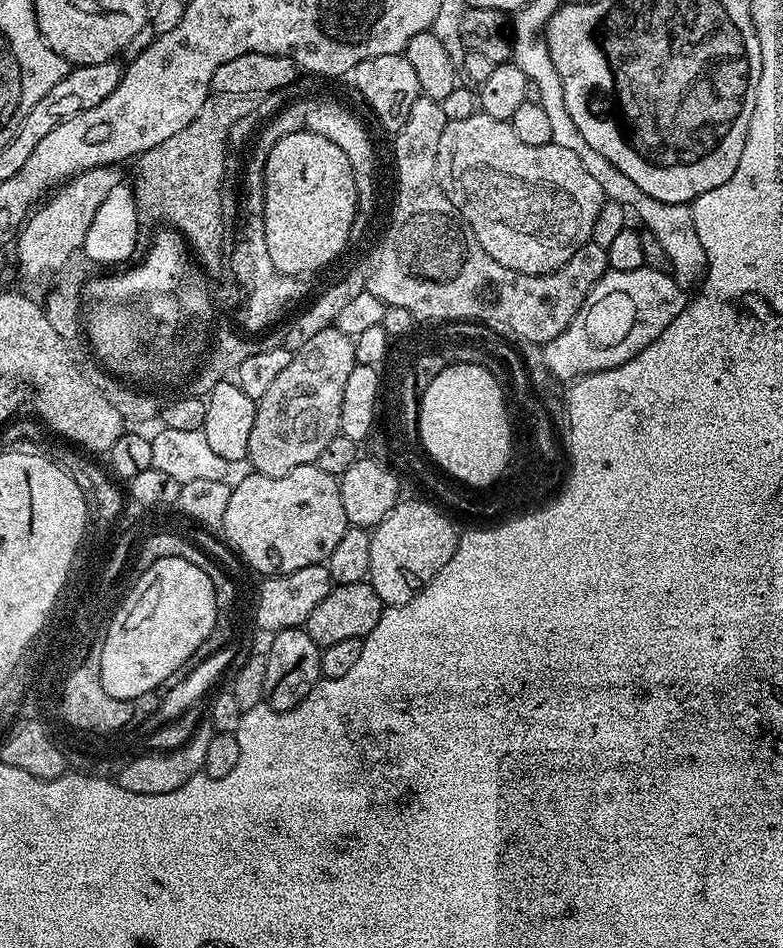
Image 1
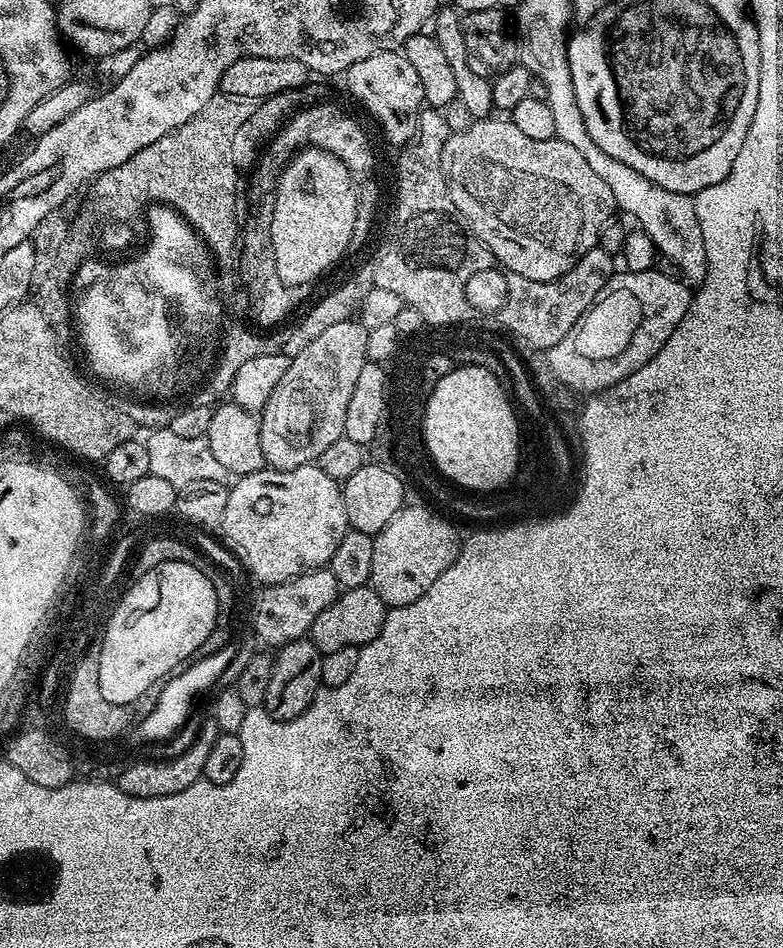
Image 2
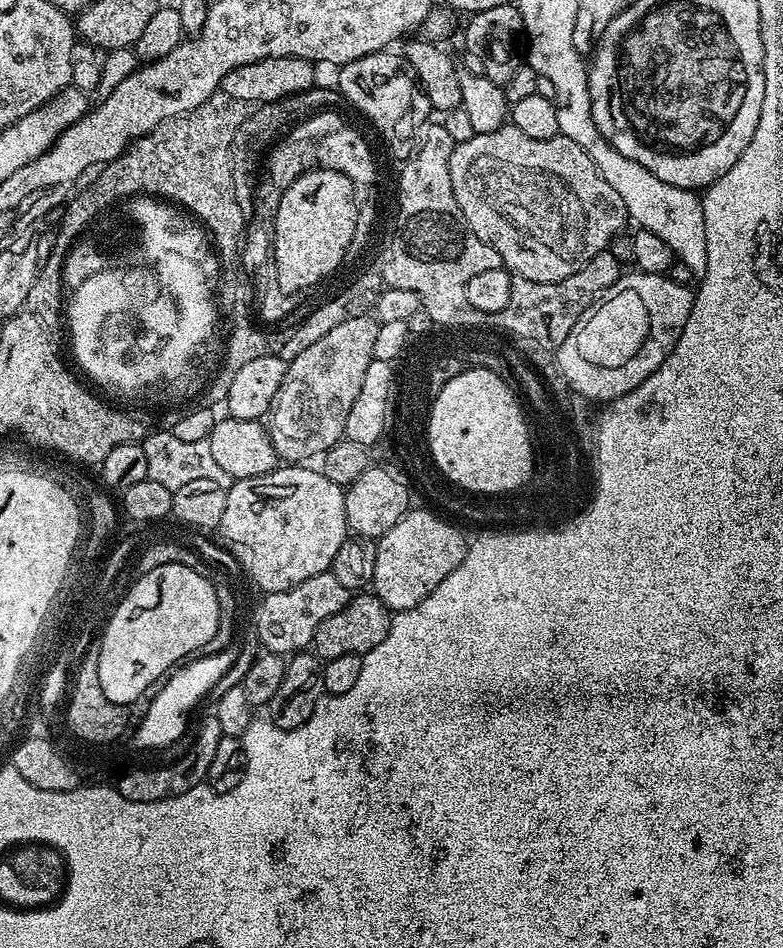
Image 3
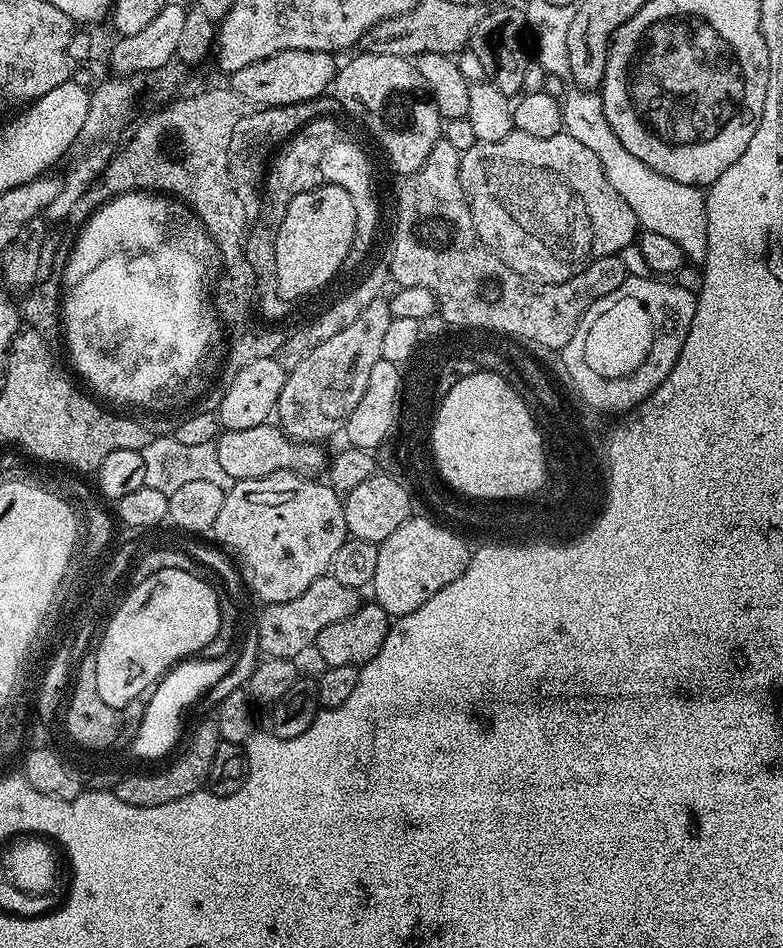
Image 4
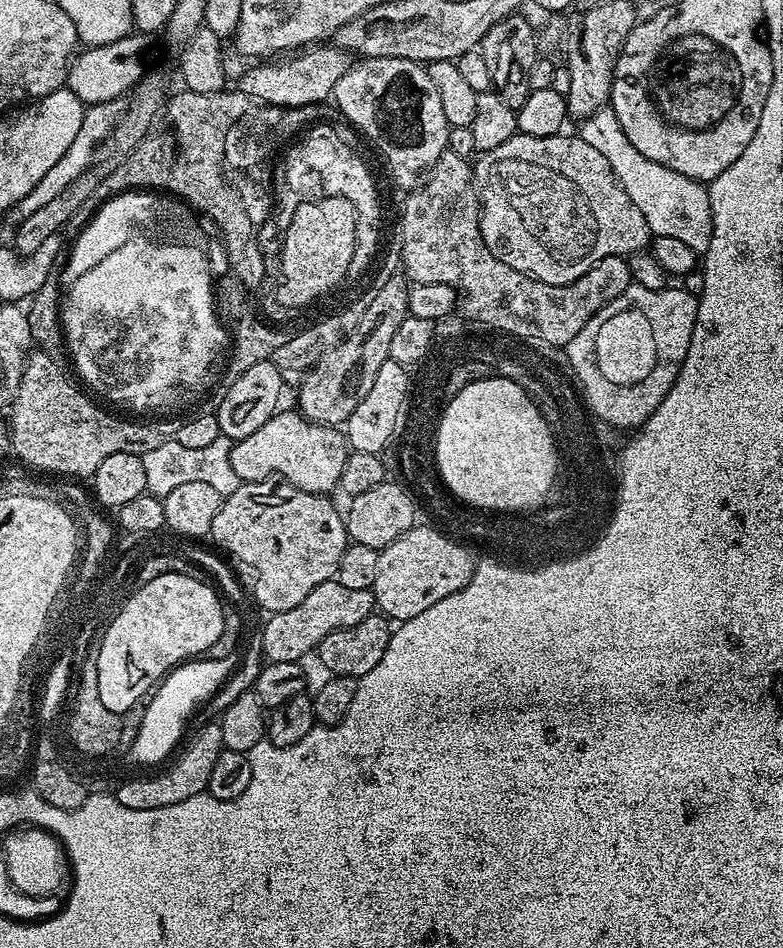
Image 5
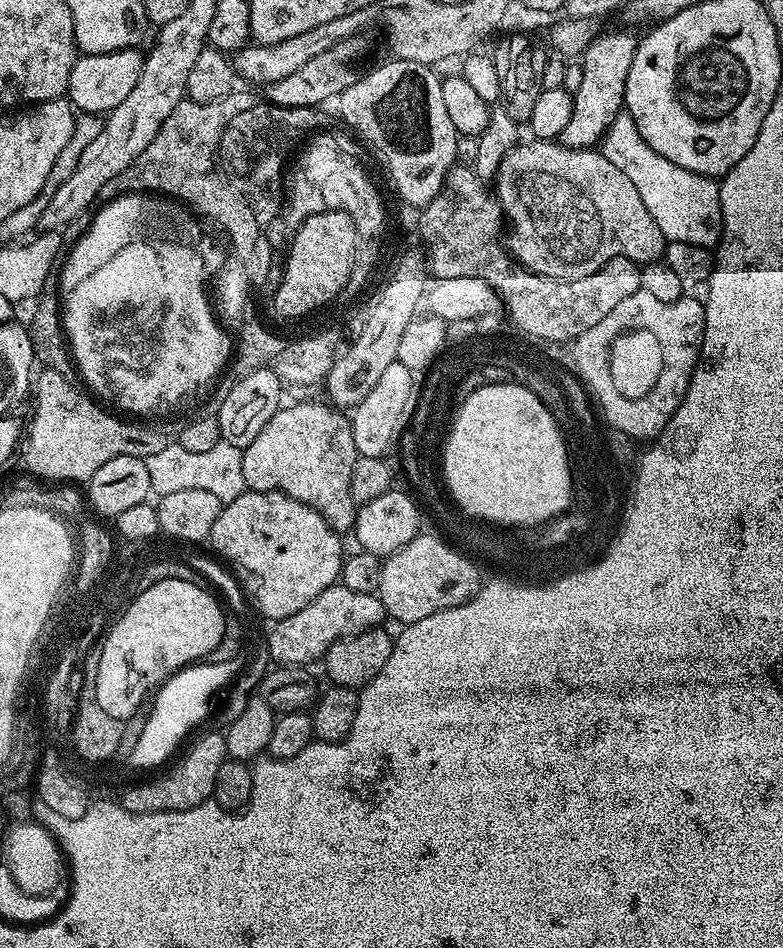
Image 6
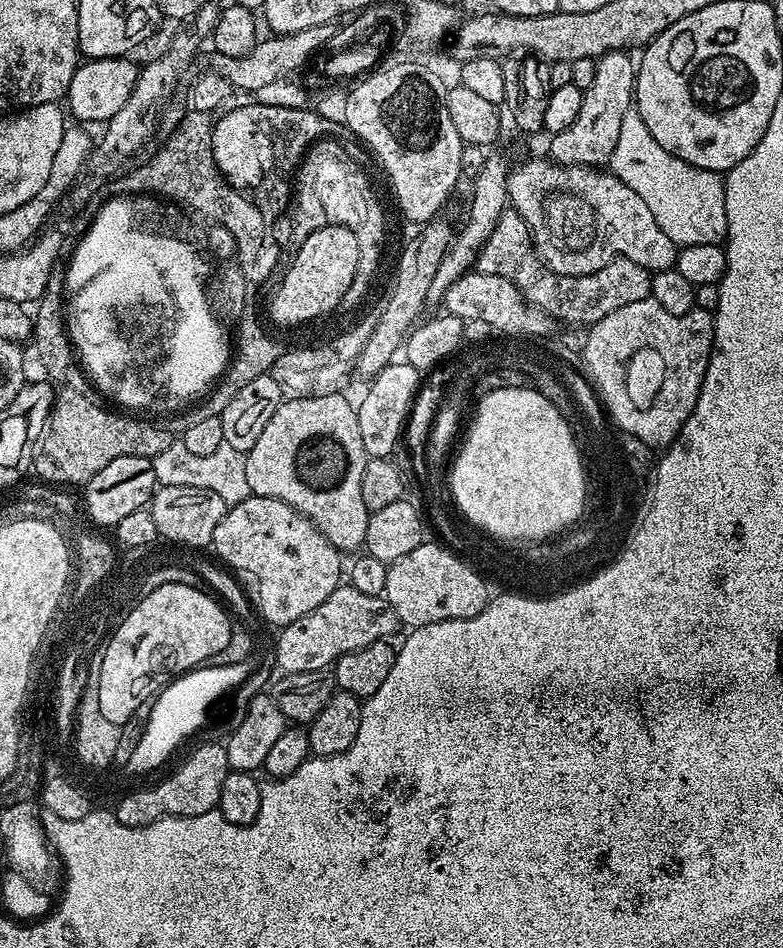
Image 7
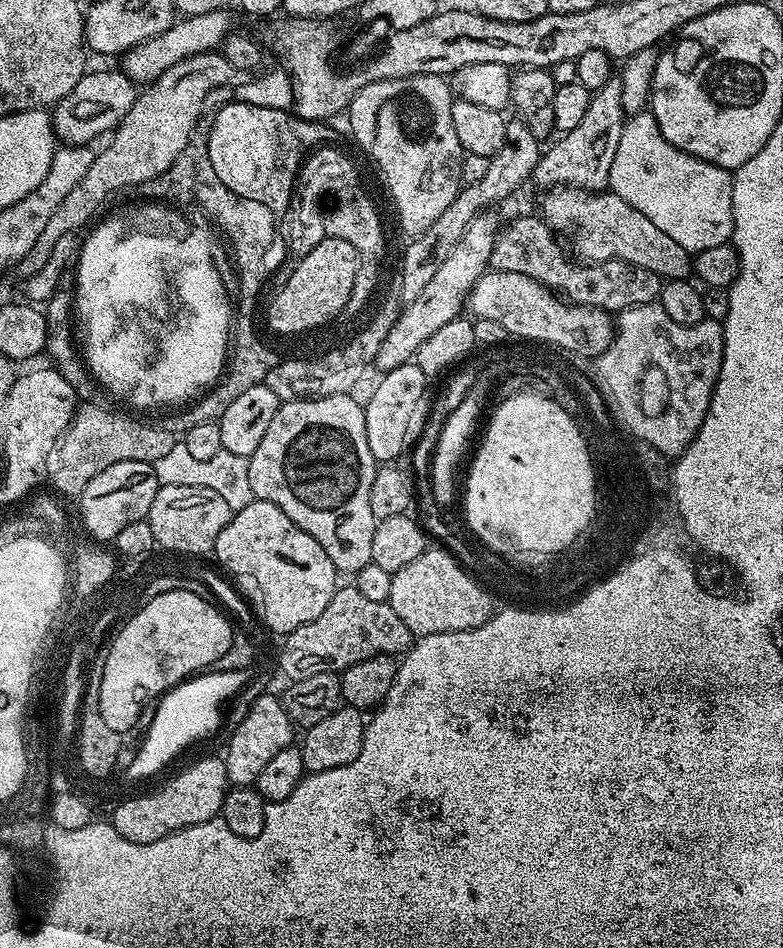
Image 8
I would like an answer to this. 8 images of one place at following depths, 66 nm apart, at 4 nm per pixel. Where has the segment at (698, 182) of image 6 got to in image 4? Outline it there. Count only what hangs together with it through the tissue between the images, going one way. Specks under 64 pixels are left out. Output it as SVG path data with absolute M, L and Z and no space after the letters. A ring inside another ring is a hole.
M572 90L563 97L564 131L569 136L578 138L582 146L594 150L598 154L598 162L602 162L602 170L622 194L626 206L634 210L637 225L645 232L662 234L682 246L685 257L692 262L702 262L708 253L708 223L706 222L706 196L695 184L674 182L674 178L666 178L658 174L658 170L650 170L646 162L638 162L622 142L618 142L618 134L606 122L604 104L599 95L592 90Z

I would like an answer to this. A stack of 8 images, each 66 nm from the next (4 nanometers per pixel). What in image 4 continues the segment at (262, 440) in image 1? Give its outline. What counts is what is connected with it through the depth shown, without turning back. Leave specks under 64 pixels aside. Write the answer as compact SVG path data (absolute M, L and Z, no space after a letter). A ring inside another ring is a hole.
M387 299L370 302L346 330L338 330L322 346L314 346L302 362L291 365L275 410L275 415L280 416L279 427L289 438L305 444L325 442L347 425L354 406L366 394L366 382L370 382L374 362L381 360L382 341L392 319L392 306Z

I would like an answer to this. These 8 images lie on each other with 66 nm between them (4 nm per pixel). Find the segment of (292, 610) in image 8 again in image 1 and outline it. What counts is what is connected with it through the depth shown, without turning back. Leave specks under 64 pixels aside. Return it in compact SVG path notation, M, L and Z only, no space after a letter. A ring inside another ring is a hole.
M315 464L298 466L281 476L264 476L253 471L252 476L244 476L232 484L230 503L226 505L226 518L222 518L222 540L246 565L249 564L261 577L281 576L294 570L302 570L302 566L323 564L338 546L342 534L350 527L346 518L346 510L342 510L342 494L340 481L335 476L326 474L326 470Z

